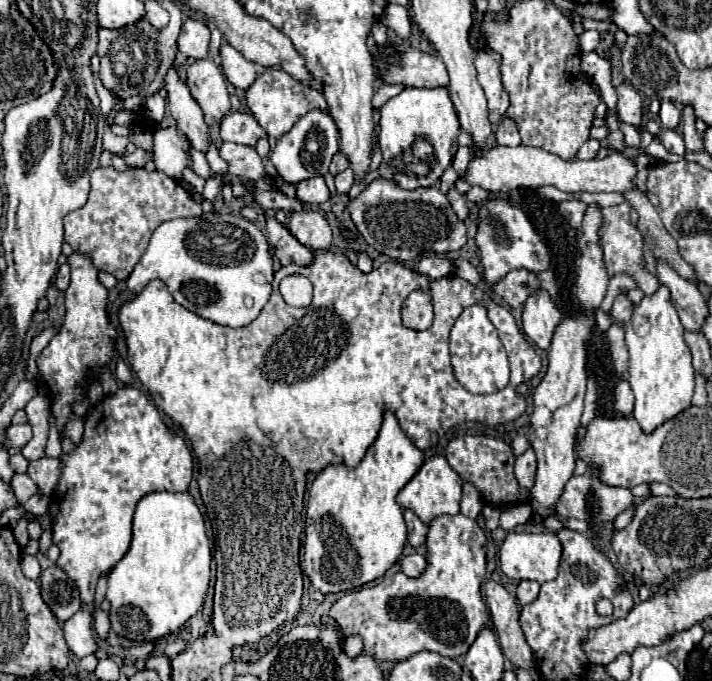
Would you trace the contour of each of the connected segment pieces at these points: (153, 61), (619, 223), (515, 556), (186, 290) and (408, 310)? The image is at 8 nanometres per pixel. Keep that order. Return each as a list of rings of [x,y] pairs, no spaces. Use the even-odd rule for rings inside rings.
[[[170,1],[170,25],[164,31],[156,31],[148,19],[142,19],[140,23],[122,27],[122,29],[100,29],[100,43],[98,43],[98,55],[100,55],[100,81],[102,85],[118,99],[128,99],[132,95],[144,93],[164,93],[164,77],[168,69],[174,65],[176,57],[176,37],[182,27],[182,13],[176,3]]]
[[[622,203],[620,207],[606,207],[606,209],[602,209],[602,213],[604,213],[604,225],[600,231],[600,245],[604,249],[604,263],[606,263],[608,275],[612,277],[616,273],[628,273],[634,277],[634,281],[646,295],[652,295],[652,291],[656,291],[656,287],[660,283],[650,271],[646,271],[642,267],[644,243],[642,243],[640,231],[630,225],[630,205]]]
[[[510,531],[500,547],[500,567],[506,577],[510,579],[534,579],[538,583],[552,581],[558,571],[562,547],[554,533],[540,531],[540,533],[524,533],[524,531]]]
[[[210,211],[202,213],[202,217],[170,219],[158,225],[146,253],[128,275],[126,289],[140,293],[152,279],[160,279],[174,295],[174,301],[188,311],[218,325],[244,327],[268,303],[272,275],[272,255],[264,233],[240,215]]]
[[[414,291],[402,305],[402,321],[406,327],[424,331],[432,325],[432,303],[426,291]]]

